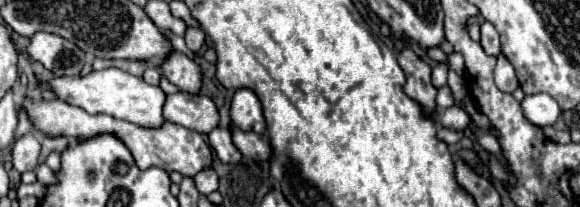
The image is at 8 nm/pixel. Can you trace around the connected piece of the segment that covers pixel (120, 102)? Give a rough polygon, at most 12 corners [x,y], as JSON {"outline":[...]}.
{"outline":[[118,69],[52,75],[40,85],[62,101],[140,127],[164,123],[164,91]]}

